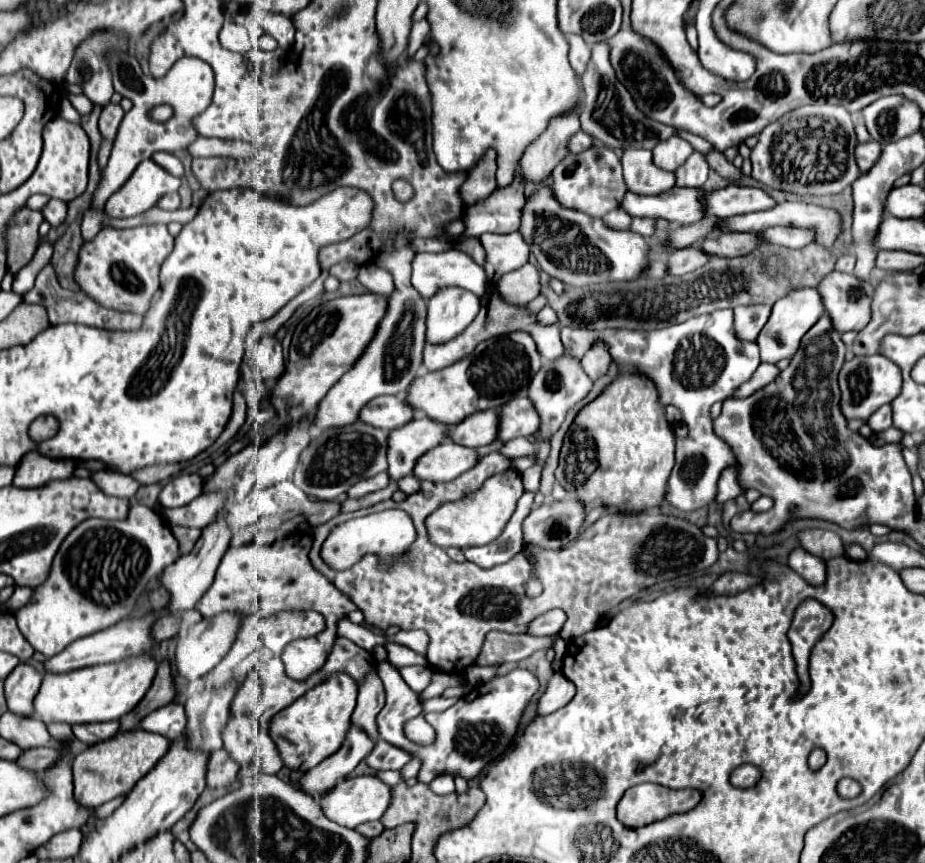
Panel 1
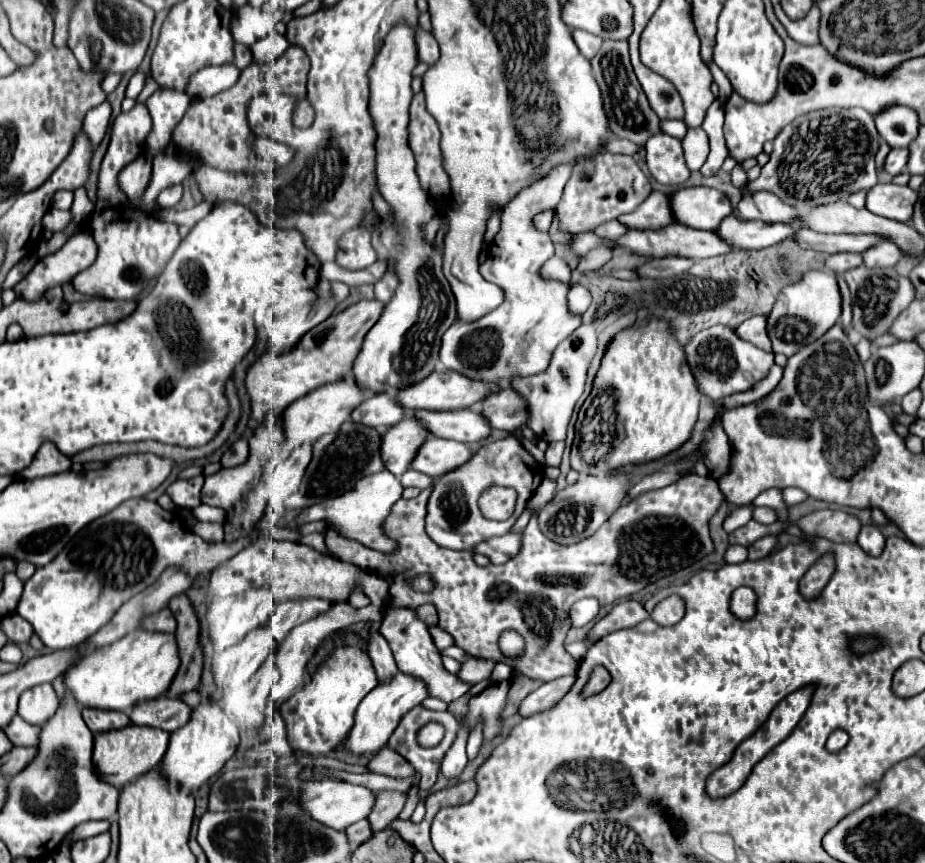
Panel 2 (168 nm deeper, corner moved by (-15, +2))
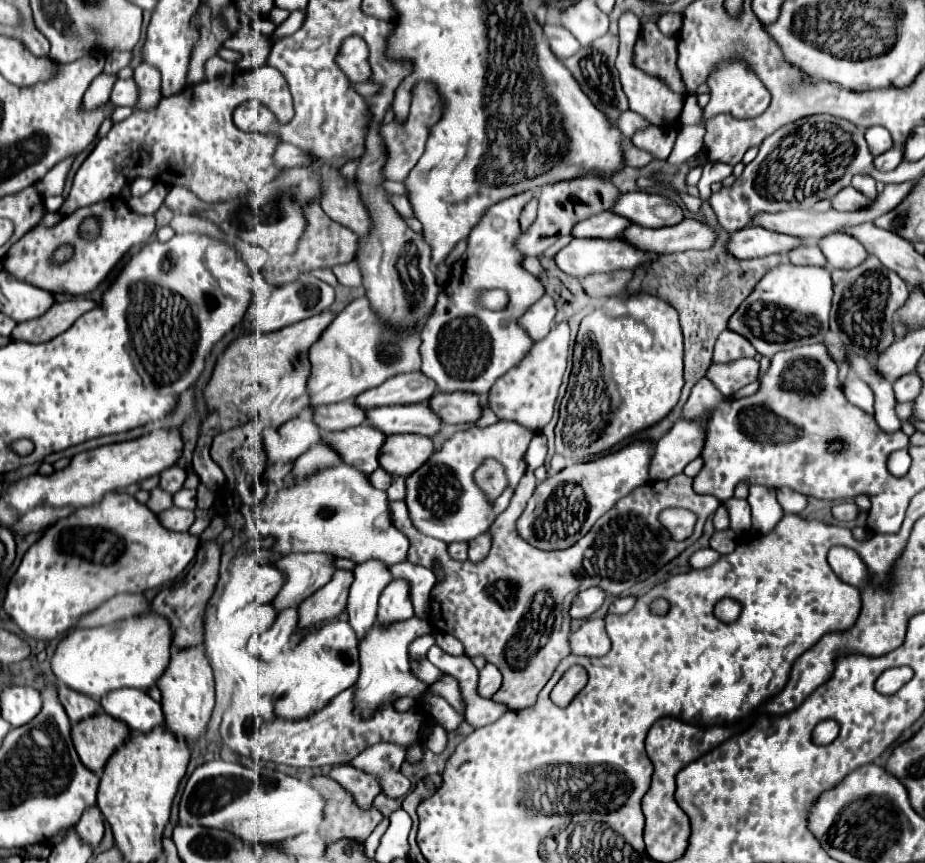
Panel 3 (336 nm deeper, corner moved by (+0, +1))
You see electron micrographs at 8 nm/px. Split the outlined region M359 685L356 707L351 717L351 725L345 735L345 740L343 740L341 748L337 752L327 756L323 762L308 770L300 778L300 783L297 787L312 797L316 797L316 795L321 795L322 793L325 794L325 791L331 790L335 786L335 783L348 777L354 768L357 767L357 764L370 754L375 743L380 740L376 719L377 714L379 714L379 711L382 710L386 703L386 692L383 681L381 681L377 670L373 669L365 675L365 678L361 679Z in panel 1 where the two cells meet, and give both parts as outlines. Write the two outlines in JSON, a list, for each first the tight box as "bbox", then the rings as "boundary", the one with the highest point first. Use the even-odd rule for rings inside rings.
[{"bbox":[351,669,386,742],"boundary":[[[376,669],[369,671],[359,683],[356,707],[351,717],[351,723],[364,730],[369,738],[378,742],[377,714],[386,703],[386,692],[383,681]]]},{"bbox":[297,723,375,797],"boundary":[[[351,723],[341,748],[308,770],[300,778],[297,787],[312,797],[325,794],[325,791],[331,790],[335,783],[348,777],[357,764],[370,754],[375,743],[364,730]]]}]

